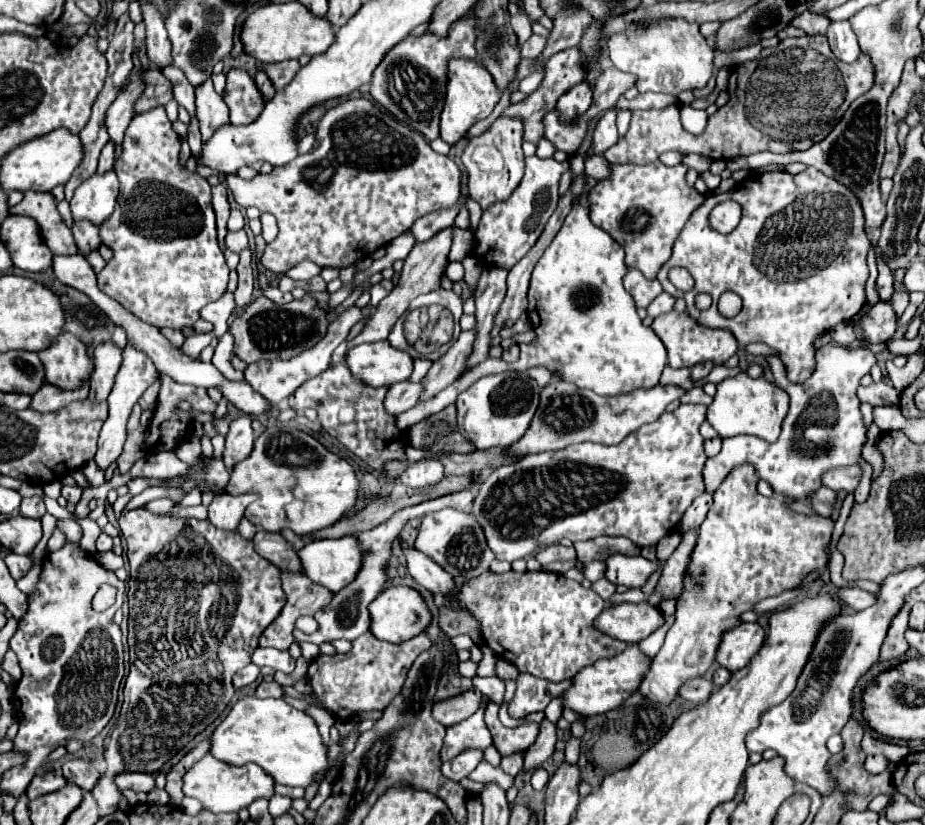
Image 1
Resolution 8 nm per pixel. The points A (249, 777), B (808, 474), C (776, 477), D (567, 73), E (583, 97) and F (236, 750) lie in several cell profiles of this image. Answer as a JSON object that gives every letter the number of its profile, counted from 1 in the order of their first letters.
{"A":1,"B":2,"C":2,"D":3,"E":4,"F":5}

